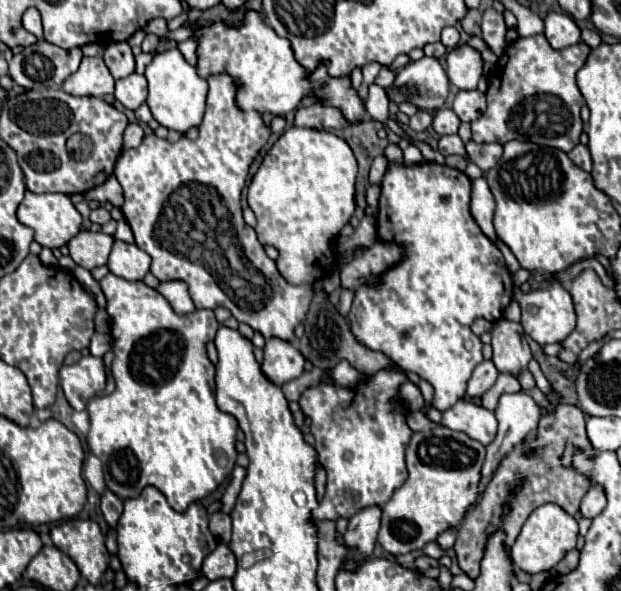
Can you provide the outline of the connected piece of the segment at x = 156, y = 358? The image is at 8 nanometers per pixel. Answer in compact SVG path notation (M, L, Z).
M108 273L100 281L100 287L106 295L108 315L112 317L112 349L116 355L112 373L116 389L110 395L88 401L88 445L104 465L106 487L120 499L138 497L142 487L154 485L166 495L172 509L186 511L190 503L212 493L226 479L236 461L234 443L238 423L216 405L214 365L206 355L206 343L214 339L220 323L212 309L196 309L188 315L174 313L168 301L142 281L128 281Z

